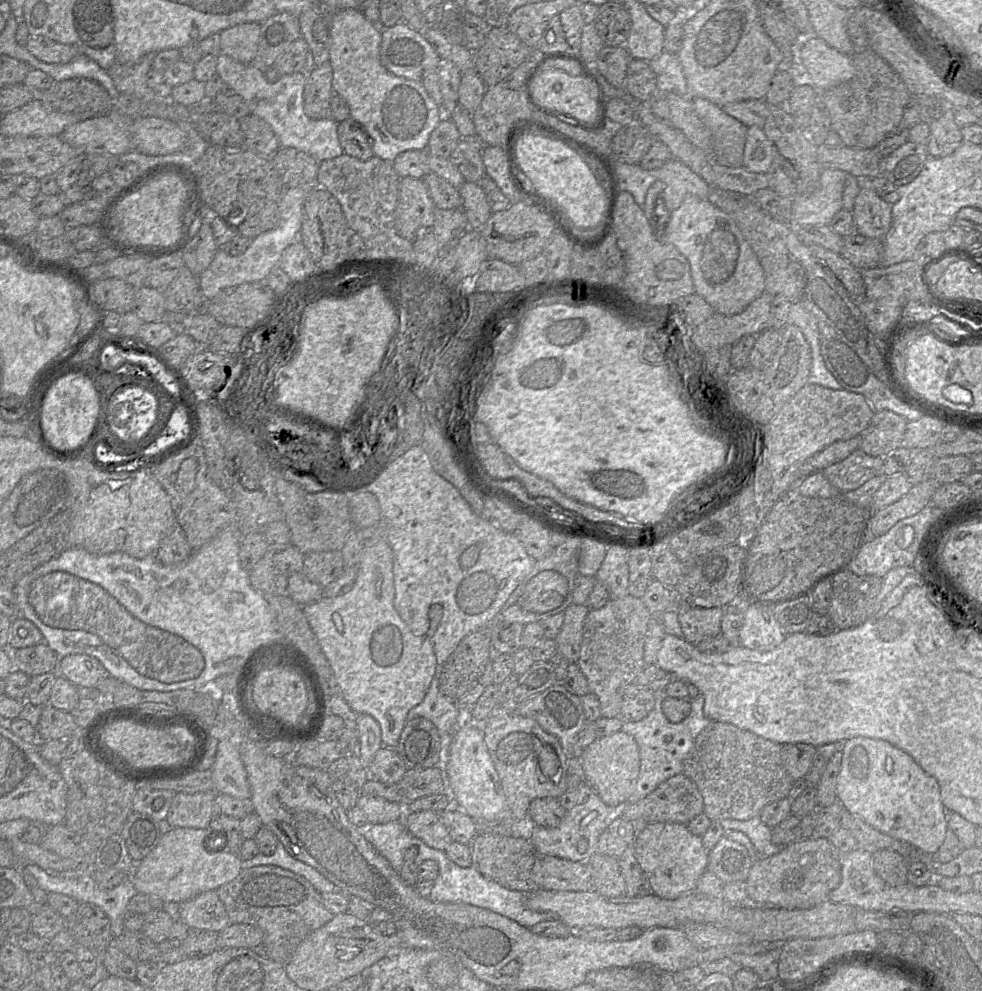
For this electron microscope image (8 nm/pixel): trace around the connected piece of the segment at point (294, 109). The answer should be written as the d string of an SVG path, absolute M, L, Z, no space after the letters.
M221 52L217 53L216 56L216 73L223 80L226 89L239 94L246 101L250 113L264 119L271 126L272 130L279 139L281 147L295 148L314 157L319 162L336 158L344 153L338 137L339 123L332 117L312 119L305 114L303 107L303 91L307 75L305 75L302 71L282 75L277 82L270 83L262 74L262 68L268 66L260 66L255 63L243 64Z

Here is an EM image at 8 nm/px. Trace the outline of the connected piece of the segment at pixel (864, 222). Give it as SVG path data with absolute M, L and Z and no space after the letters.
M867 184L855 198L851 211L856 233L882 240L892 224L892 205L881 199Z

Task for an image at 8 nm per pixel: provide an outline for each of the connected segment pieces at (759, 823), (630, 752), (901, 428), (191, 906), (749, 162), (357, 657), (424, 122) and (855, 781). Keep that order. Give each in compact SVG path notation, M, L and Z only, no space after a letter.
M759 816L749 820L725 819L719 821L724 831L741 831L750 839L756 850L763 856L770 857L782 847L772 842L772 828L768 827Z
M624 732L595 739L580 753L586 782L608 806L627 802L633 795L640 771L640 756L634 738Z
M889 410L875 412L868 427L861 434L860 449L870 456L885 457L904 445L908 421Z
M216 890L203 892L180 904L180 920L189 928L220 932L230 924Z
M748 127L742 167L753 173L767 173L772 161L773 148L763 129Z
M381 540L363 548L351 590L302 606L340 687L341 696L355 713L370 715L378 722L383 746L392 749L398 745L408 712L423 701L436 672L436 656L431 640L412 633L395 609L394 597L393 551L387 540Z
M356 9L337 11L332 19L329 63L333 72L333 92L345 100L350 117L369 136L373 154L393 161L404 151L426 150L432 132L444 115L422 81L395 76L383 67L380 62L382 29L367 21Z
M855 737L844 742L836 790L838 802L847 811L874 829L906 842L923 853L933 855L945 839L947 810L941 801L937 780L928 775L908 753L885 740Z

